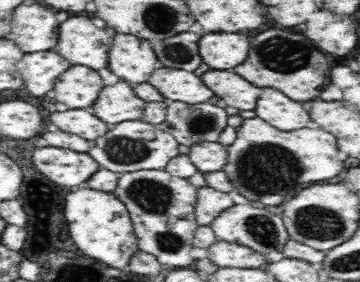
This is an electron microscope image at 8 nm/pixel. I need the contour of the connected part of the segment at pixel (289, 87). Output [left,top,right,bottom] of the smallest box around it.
[231,28,330,102]

